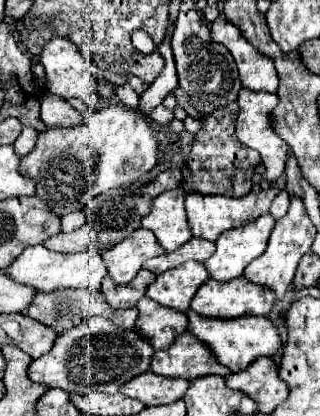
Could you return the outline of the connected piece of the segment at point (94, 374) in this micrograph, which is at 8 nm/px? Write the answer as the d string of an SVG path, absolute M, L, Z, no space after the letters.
M90 318L78 328L70 328L58 336L54 348L38 360L32 360L28 376L50 388L64 388L70 394L106 392L116 394L122 384L150 368L154 348L134 330L116 326L110 318Z

